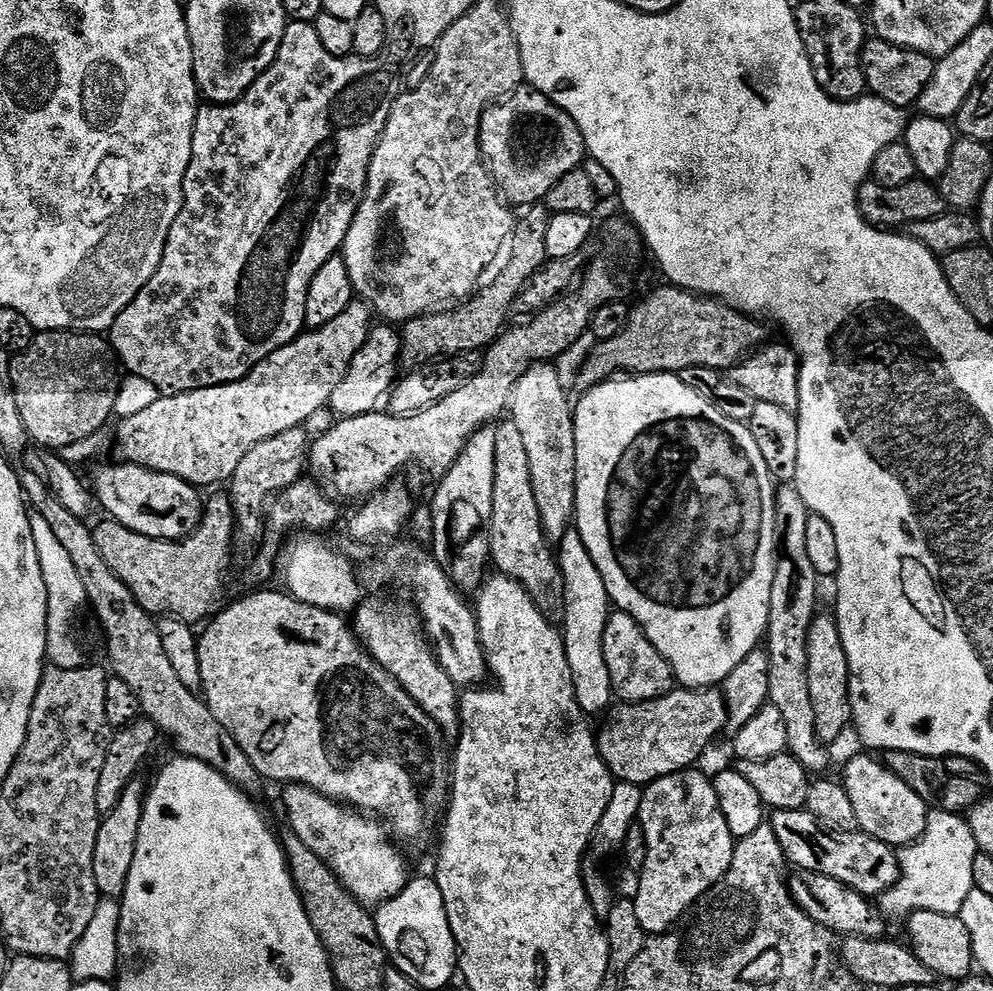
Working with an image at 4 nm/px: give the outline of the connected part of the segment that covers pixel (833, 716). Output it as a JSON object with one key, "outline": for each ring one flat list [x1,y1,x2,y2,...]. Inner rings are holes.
{"outline":[[818,614,812,619,806,642,806,658,810,674,810,703,814,706,814,726,822,743,832,746,847,728,849,731,852,724,850,662,846,662,846,646,842,646,842,634,838,630,835,615]]}

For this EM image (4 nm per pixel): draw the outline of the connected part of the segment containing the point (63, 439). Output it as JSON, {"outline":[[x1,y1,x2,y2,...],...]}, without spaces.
{"outline":[[71,330,37,334,28,349,13,355,10,370,29,439,48,448,44,450,59,450,103,429,114,416,115,367,114,353,103,335]]}

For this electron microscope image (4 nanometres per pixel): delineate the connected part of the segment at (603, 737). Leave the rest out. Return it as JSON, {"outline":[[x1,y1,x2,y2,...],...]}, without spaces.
{"outline":[[680,686,657,700,641,704,621,703,619,707,607,717,609,720,598,728,598,743,600,757,612,771,613,777,626,784,647,786,653,784,658,778,666,778,666,774,682,772,686,768,693,767,697,763,695,760,711,746,712,739,720,731,722,733,725,731,728,723,728,707,724,701,724,693,716,688]]}

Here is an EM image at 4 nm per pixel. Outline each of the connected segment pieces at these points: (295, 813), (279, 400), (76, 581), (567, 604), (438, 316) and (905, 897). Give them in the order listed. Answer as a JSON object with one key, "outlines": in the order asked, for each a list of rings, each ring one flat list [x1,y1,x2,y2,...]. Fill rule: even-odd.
{"outlines":[[[301,784,285,787,283,792,287,827,302,838,302,842,306,842,306,846,310,846,310,850,330,866,330,870,334,870,342,886,358,903,369,910,375,909,393,900,407,886,410,879,408,864,379,819,353,810,338,800,326,798]],[[354,302,342,310,334,322,305,331,286,346,274,350,274,354,251,368,241,380,193,392,161,395,154,406,134,414,134,418,119,421,120,429,114,432,115,447,120,447,119,459,162,474,174,474,174,478,182,478,201,490,223,480,224,483,231,481,234,470,238,470,238,462,242,462,242,458,246,458,248,451,258,446,258,442,266,442,266,438,274,438,274,434,307,425,311,416,318,415,323,408,331,405,338,382,346,378,346,370,350,370,350,362,354,362,354,354,358,354,373,327,374,316,368,305]],[[29,511,30,530,34,534,34,550,38,550,38,566,42,566,42,582,46,582,46,646,47,663,53,668,74,670,85,667,84,648,76,637,76,623,80,620,80,611,86,608,88,599,82,587,82,577,78,574,70,554,58,542,54,529,46,523,42,514]],[[569,530,558,542,558,563,564,579,562,635,566,662,570,662,570,674,574,678,578,706,585,716,595,718,599,712,607,713,614,704,610,669,606,667,604,653,606,622,610,615,606,582,602,582,602,574,598,574,598,566,594,566,594,558,590,558,586,542,582,542,580,533,575,530]],[[532,206,523,217,517,219,510,237,512,257,508,265,500,272,500,277,479,294,473,295,467,302,461,303,453,312,436,310,431,314,415,316,407,321,402,328,400,341,400,358,408,366,423,366,433,363,446,356,461,356,463,352,480,352,496,341,505,327,504,318,508,310,512,310,514,301,520,291,528,284,528,279,548,260,546,250,546,226,550,219,547,207],[469,303,469,304,468,304],[461,307,461,308,460,308]],[[929,811,928,825,923,836,915,844,899,849,900,879,893,888,878,897,880,911,888,918,904,918,922,910,959,916,963,900,974,882,974,858,977,851,976,839,963,815]]]}

